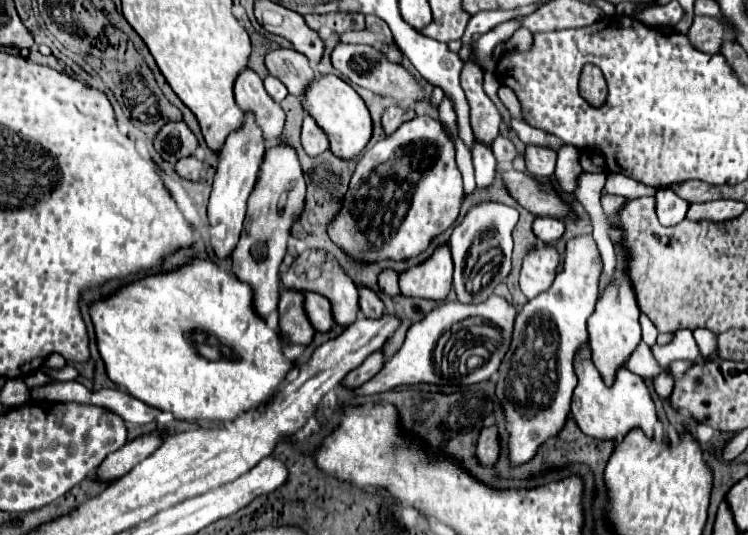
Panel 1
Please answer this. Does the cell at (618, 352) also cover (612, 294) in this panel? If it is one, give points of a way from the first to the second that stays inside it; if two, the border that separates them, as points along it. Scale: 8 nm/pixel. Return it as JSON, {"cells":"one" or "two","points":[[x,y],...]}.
{"cells":"one","points":[[618,339]]}

